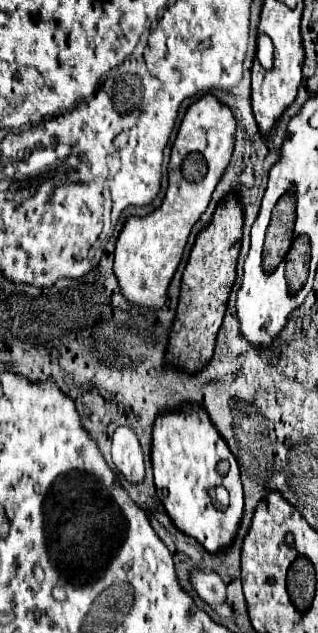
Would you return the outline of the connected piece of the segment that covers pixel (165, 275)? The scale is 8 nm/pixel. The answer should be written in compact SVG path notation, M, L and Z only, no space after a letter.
M205 94L189 106L179 126L171 160L167 166L169 186L163 204L147 216L129 216L115 244L115 276L129 302L147 308L161 308L167 286L181 262L187 238L199 216L207 210L211 194L229 166L233 152L235 118L229 106L221 104L213 94Z

